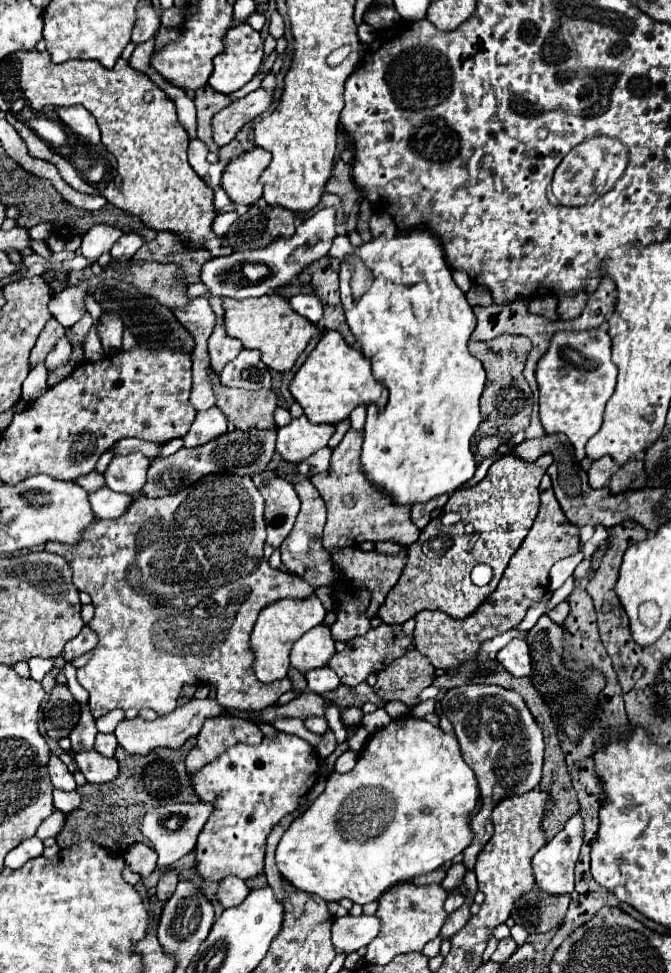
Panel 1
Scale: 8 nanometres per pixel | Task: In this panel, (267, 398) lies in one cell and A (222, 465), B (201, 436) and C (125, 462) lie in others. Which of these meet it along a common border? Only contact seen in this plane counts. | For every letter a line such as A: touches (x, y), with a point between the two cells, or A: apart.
A: touches (253, 428)
B: touches (224, 415)
C: apart

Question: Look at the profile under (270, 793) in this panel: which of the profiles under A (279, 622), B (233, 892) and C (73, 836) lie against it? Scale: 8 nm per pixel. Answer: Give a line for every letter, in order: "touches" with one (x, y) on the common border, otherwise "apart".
A: apart
B: touches (232, 875)
C: touches (192, 787)

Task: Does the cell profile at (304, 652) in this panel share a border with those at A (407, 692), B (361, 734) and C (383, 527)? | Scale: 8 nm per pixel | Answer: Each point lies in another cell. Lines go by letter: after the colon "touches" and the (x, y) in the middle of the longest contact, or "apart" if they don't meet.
A: apart
B: apart
C: apart

